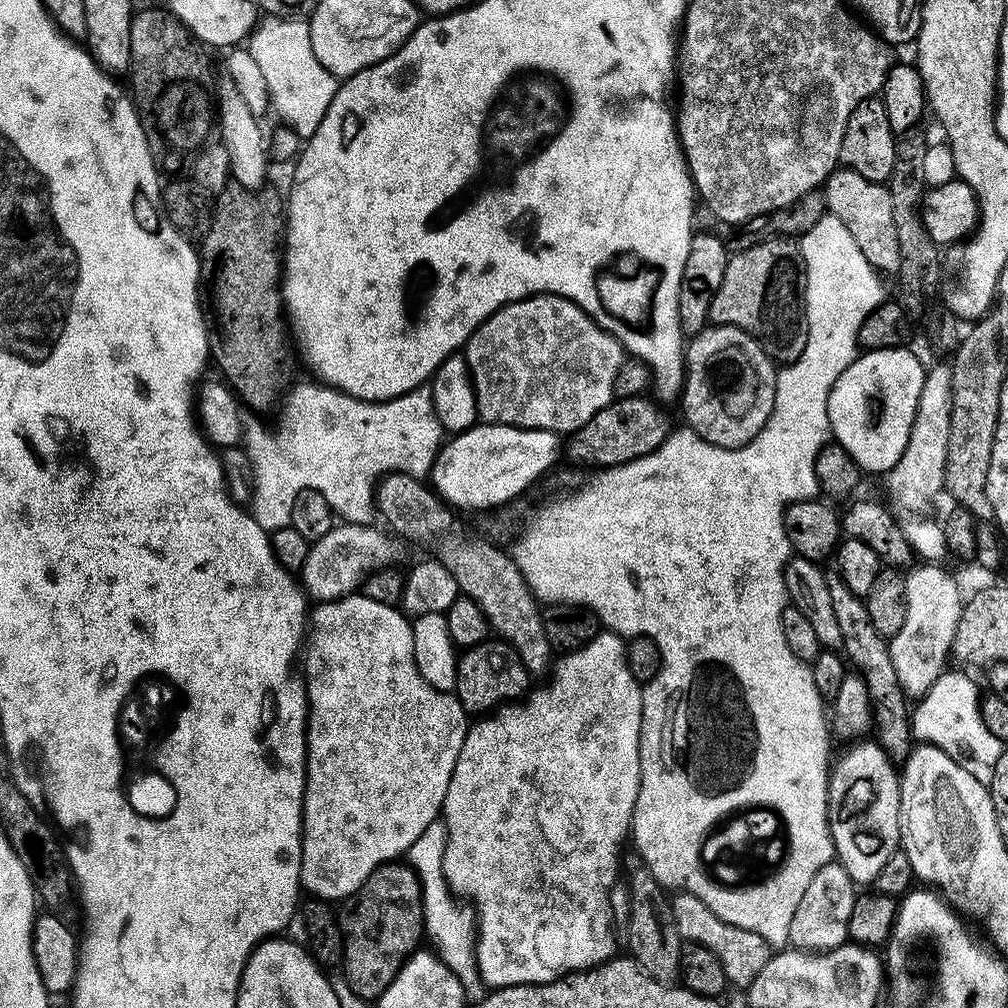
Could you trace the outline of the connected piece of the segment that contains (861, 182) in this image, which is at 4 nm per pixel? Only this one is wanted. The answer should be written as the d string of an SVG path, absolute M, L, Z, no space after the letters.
M841 167L824 181L822 195L827 213L843 222L866 260L882 274L899 273L898 232L894 225L893 206L887 185L863 178L856 171Z

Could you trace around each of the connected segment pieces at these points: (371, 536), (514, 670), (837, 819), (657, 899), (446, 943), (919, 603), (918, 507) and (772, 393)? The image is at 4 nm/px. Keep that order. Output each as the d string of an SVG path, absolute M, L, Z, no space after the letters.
M340 522L322 538L309 543L306 562L298 573L299 583L309 601L323 602L353 595L369 576L396 566L392 564L403 558L405 545L383 527L376 527L372 524Z
M489 638L478 646L465 648L456 661L456 691L464 711L487 714L509 702L516 702L529 691L530 675L509 643L500 638Z
M856 742L851 745L849 752L844 752L840 757L835 757L834 763L830 768L830 775L828 777L828 825L832 831L832 846L834 849L835 859L846 870L846 874L850 874L852 883L857 886L863 884L871 885L878 878L878 874L882 870L882 866L886 866L886 858L890 858L890 854L898 851L900 842L900 777L898 775L898 768L895 763L887 756L883 750L875 744L875 742L868 742L868 744L860 744L864 742Z
M637 855L625 857L624 866L629 870L628 888L630 890L630 922L628 924L628 950L631 959L648 976L658 981L670 984L679 977L680 954L684 942L677 932L673 922L671 901L660 884L652 876L652 872L643 865L642 859Z
M437 820L426 826L414 845L408 849L406 858L420 880L423 890L423 918L425 937L432 940L433 949L448 969L460 980L471 982L477 979L476 970L476 913L467 903L452 895L442 870L442 857L445 854L445 826Z
M924 562L920 566L921 568L913 567L911 569L913 572L904 576L906 582L906 622L902 622L902 630L898 630L898 634L894 634L888 640L890 658L894 661L894 671L898 674L898 682L903 686L905 693L912 698L925 696L930 690L930 686L934 686L937 678L946 671L947 664L944 663L949 663L950 660L954 634L958 630L962 607L962 597L951 571L947 572L946 569L940 568L944 566L936 562Z
M947 363L929 367L924 374L922 394L918 398L918 410L914 414L914 426L910 426L910 438L906 442L906 450L902 450L902 458L886 474L888 492L908 511L908 514L924 514L936 500L939 492L945 491L944 471L946 470L946 450L950 446L950 402L952 401L952 369Z
M712 324L687 341L684 366L685 421L706 442L743 448L766 426L776 405L778 368L750 334L729 324Z

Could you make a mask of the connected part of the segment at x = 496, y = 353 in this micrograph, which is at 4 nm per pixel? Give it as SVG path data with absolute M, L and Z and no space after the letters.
M547 294L527 296L521 300L515 300L509 304L504 304L494 314L490 314L490 318L486 318L486 322L482 322L478 326L478 330L474 330L474 334L462 349L462 355L468 361L468 369L472 375L472 385L476 395L476 415L483 423L509 424L510 427L518 428L537 428L557 434L576 432L582 426L586 426L586 422L590 422L590 418L594 418L598 414L598 410L602 410L606 405L612 403L616 396L618 370L626 358L624 347L607 330L592 321L573 300L567 300L564 296Z

